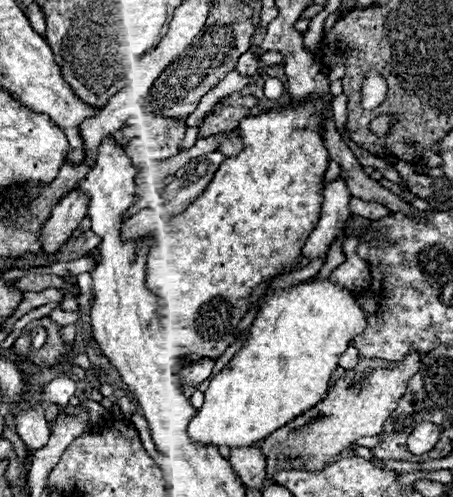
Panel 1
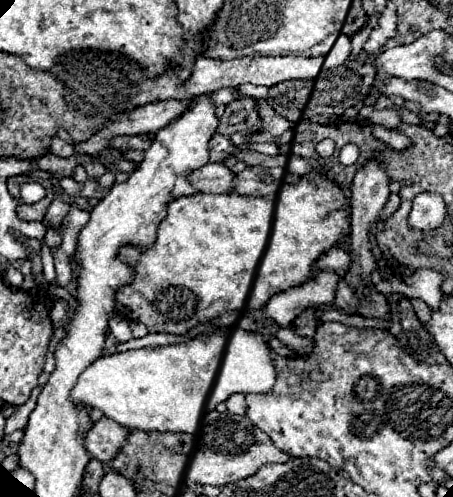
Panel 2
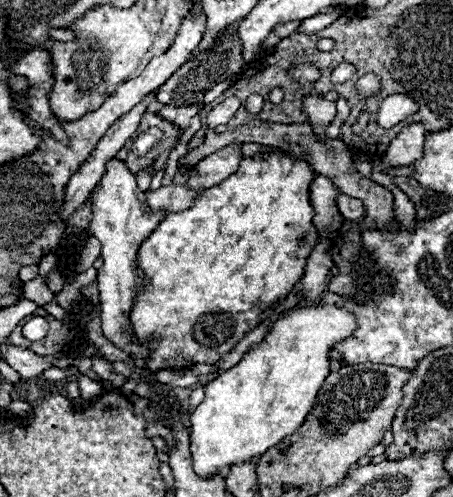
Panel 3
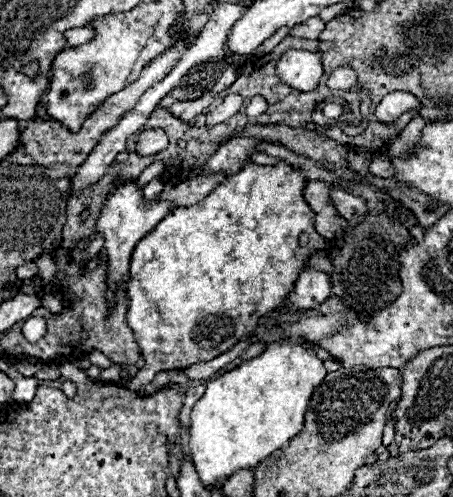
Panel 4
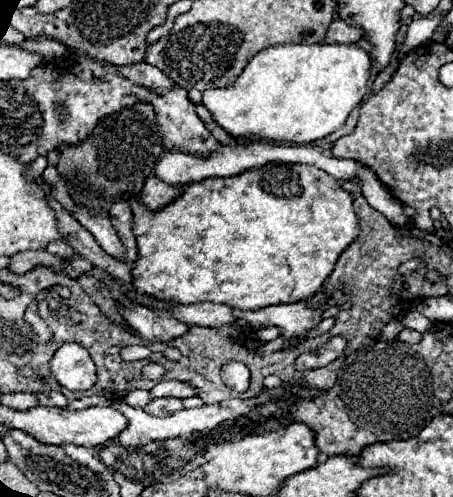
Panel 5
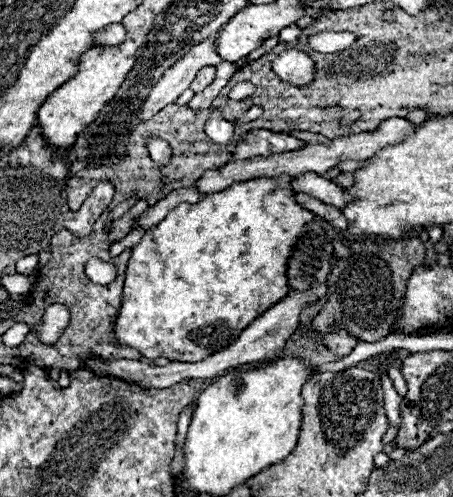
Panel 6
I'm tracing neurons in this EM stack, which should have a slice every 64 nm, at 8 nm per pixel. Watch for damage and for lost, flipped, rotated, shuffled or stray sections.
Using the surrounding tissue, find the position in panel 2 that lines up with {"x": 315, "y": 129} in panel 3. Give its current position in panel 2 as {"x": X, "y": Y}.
{"x": 358, "y": 207}

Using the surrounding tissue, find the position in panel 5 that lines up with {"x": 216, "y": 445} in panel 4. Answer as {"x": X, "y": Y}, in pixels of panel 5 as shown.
{"x": 335, "y": 85}

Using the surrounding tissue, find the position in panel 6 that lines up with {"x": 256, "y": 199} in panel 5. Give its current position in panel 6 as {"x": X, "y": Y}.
{"x": 226, "y": 306}

